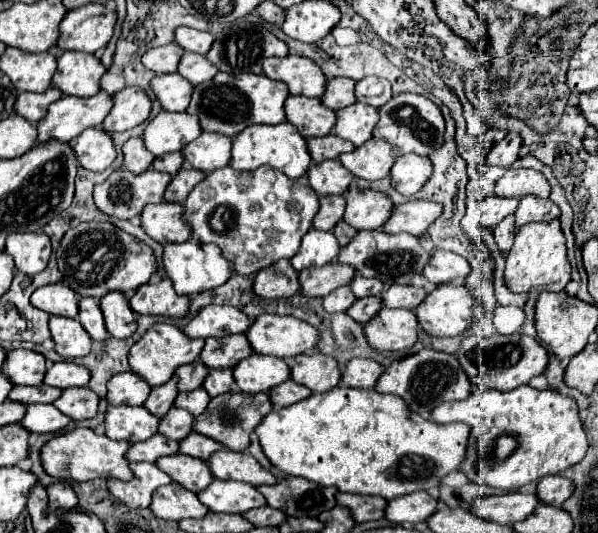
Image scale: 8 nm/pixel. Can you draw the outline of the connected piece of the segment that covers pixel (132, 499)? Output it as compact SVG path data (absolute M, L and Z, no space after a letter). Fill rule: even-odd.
M130 463L130 469L134 473L130 481L108 479L110 493L130 509L146 509L154 489L172 483L172 479L154 463Z

